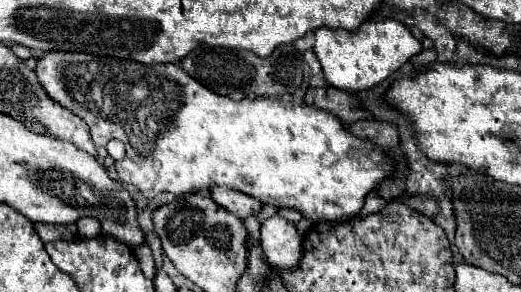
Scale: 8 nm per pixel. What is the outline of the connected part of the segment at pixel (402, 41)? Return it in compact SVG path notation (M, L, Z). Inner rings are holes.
M368 19L356 31L330 29L330 27L316 29L314 51L320 59L324 77L332 87L346 91L362 91L384 81L412 55L420 53L422 45L410 35L406 25L394 19L384 19L384 21Z

